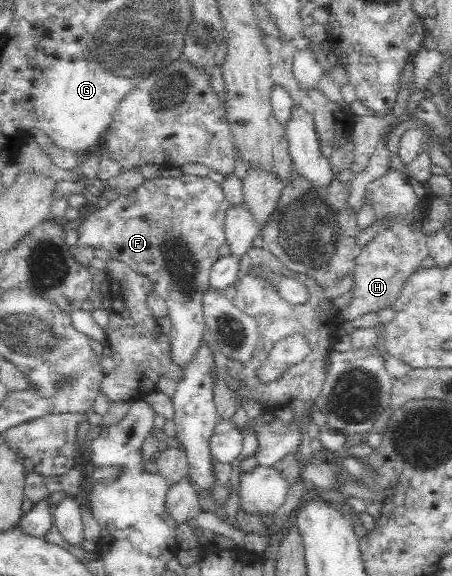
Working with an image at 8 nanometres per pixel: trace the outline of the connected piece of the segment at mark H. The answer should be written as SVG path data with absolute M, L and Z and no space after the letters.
M388 170L379 178L369 182L364 188L363 204L372 206L374 222L388 222L386 228L374 234L374 238L360 248L354 260L352 288L348 293L350 304L345 310L339 311L340 319L353 321L365 314L378 314L386 308L394 308L401 298L402 289L409 278L420 269L420 262L429 256L427 237L420 229L420 224L426 221L430 204L436 195L420 198L408 174L402 175L396 170Z

